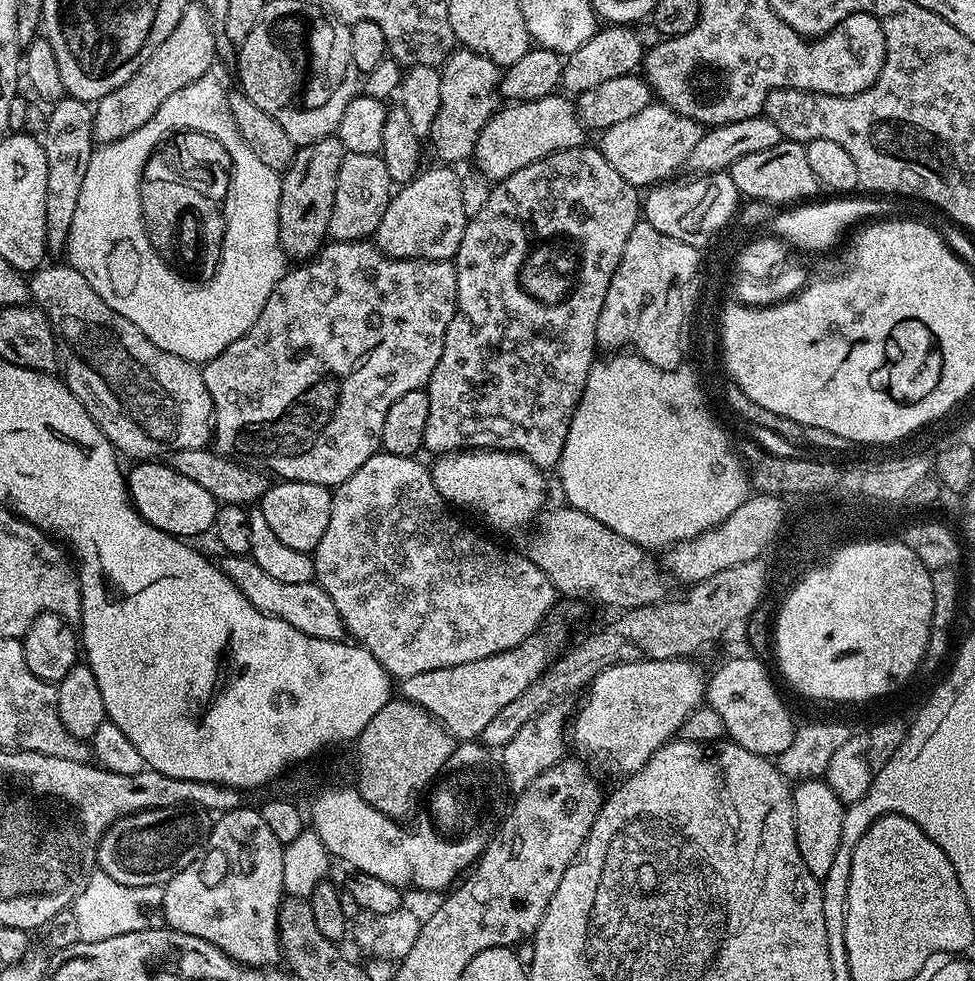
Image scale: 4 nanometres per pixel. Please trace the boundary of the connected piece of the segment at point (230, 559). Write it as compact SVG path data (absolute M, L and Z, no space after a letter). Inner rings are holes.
M225 555L223 559L219 561L222 571L234 582L234 586L238 586L238 590L242 590L242 594L246 594L246 598L258 611L282 618L282 622L290 622L294 630L302 630L302 634L310 634L314 638L345 639L342 618L334 607L334 602L330 602L330 594L326 594L326 590L322 590L319 584L278 582L275 578L270 578L270 574L266 574L266 570L262 570L262 566L258 566L258 562L248 556Z

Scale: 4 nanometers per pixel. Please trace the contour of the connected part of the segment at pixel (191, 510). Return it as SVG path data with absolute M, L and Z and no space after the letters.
M136 462L131 466L133 468L126 472L128 493L132 495L132 504L138 514L150 522L150 526L171 536L192 538L188 536L200 536L215 525L218 501L212 497L210 490L178 474L168 462Z

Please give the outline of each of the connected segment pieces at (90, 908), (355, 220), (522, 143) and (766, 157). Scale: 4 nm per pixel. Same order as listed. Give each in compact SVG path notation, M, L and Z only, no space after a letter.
M93 871L72 903L73 912L78 918L80 941L98 942L105 938L114 938L115 935L146 929L151 925L152 920L150 918L153 912L156 911L157 913L163 907L163 902L164 889L159 884L154 886L126 886L125 883L115 882L114 878L110 878L105 872Z
M345 152L338 170L338 186L334 190L334 210L330 210L329 237L333 241L375 237L378 222L382 222L382 214L386 214L386 206L393 195L394 185L383 156Z
M553 94L537 100L521 100L501 107L495 115L482 126L474 153L476 168L491 182L510 178L518 170L538 162L555 152L567 148L585 147L586 129L580 120L576 105L567 95Z
M781 139L780 144L770 146L770 150L758 150L754 154L746 154L746 158L738 158L738 162L731 166L730 175L741 197L765 200L773 206L808 202L816 196L815 192L821 191L818 178L814 178L814 170L810 170L810 161L806 159L806 147L796 140Z

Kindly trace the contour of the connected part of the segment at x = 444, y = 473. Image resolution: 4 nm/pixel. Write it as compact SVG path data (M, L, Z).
M465 450L440 454L431 461L430 471L432 481L447 500L449 505L461 504L472 512L477 512L496 532L512 532L515 528L524 528L540 512L544 504L544 476L545 473L537 464L530 462L520 452L498 452L495 450Z

